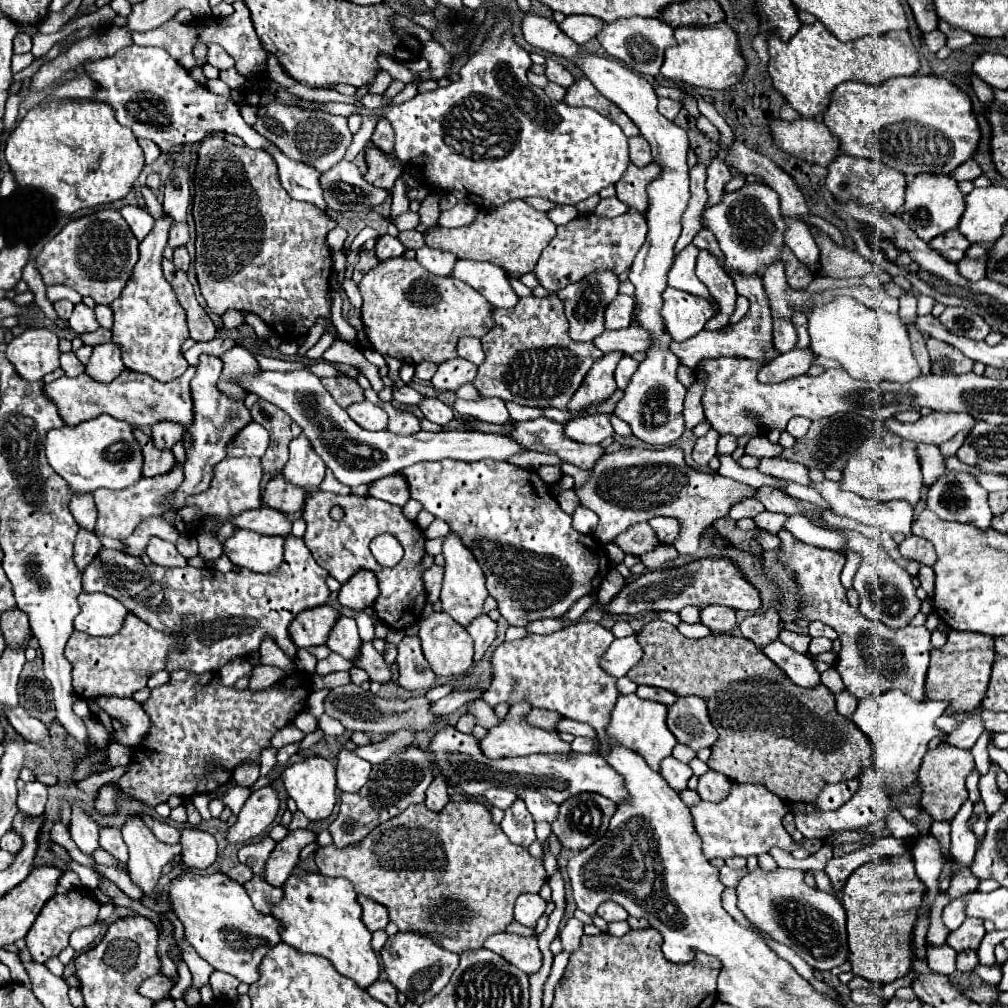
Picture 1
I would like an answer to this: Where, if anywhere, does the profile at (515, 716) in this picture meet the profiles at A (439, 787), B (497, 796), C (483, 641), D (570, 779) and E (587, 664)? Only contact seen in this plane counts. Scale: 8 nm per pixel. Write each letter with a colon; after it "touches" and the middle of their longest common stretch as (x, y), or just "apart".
A: apart
B: apart
C: apart
D: touches (513, 756)
E: touches (521, 700)

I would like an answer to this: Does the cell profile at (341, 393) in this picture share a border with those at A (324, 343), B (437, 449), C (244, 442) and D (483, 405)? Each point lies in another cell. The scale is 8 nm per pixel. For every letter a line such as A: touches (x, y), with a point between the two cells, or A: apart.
A: apart
B: touches (332, 396)
C: apart
D: apart

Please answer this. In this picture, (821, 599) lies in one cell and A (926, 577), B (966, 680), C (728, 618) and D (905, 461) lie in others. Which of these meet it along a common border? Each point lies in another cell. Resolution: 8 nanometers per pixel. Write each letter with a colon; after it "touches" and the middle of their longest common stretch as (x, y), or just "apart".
A: apart
B: touches (926, 675)
C: apart
D: apart

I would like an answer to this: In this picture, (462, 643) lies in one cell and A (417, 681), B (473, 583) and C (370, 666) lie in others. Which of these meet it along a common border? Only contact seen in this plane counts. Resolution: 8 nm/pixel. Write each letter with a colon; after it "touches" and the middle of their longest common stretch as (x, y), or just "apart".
A: touches (425, 658)
B: touches (453, 620)
C: apart

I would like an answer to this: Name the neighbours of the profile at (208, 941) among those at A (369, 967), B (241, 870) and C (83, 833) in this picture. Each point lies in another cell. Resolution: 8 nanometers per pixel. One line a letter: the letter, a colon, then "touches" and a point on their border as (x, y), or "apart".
A: touches (280, 927)
B: touches (234, 879)
C: apart

